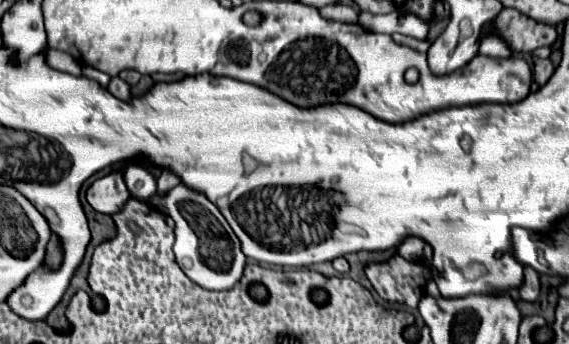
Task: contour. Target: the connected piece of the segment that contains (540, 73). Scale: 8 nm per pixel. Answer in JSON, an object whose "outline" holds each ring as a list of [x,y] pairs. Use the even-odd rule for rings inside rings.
{"outline":[[[535,58],[535,82],[539,84],[539,86],[543,86],[549,78],[551,78],[551,74],[553,74],[553,64],[551,62],[547,62],[547,60],[539,60],[539,58]]]}

